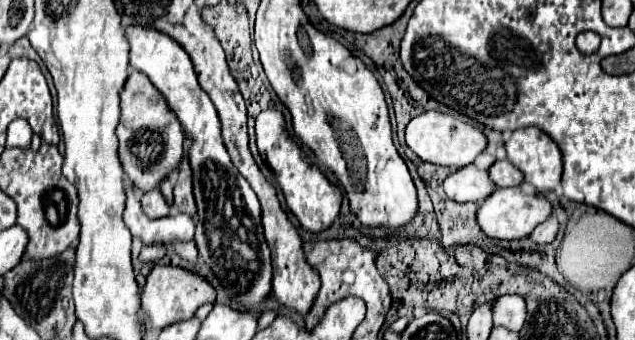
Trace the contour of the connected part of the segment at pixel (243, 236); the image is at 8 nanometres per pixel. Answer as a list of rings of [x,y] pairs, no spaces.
[[[129,27],[127,41],[131,45],[129,63],[143,71],[149,81],[163,93],[169,109],[175,113],[185,129],[187,157],[193,169],[193,195],[197,201],[197,233],[195,243],[201,259],[221,279],[229,299],[239,309],[251,309],[263,303],[271,293],[271,257],[263,237],[261,207],[257,195],[233,167],[223,145],[217,109],[209,95],[197,83],[193,63],[185,49],[161,31],[145,27]]]

